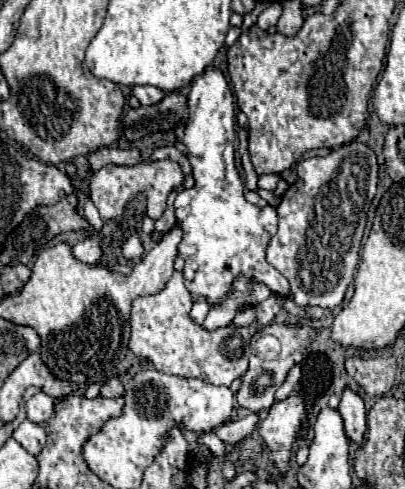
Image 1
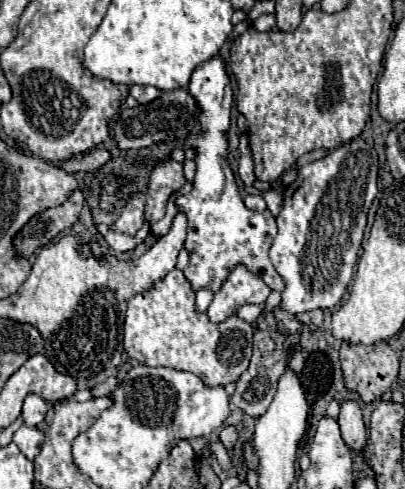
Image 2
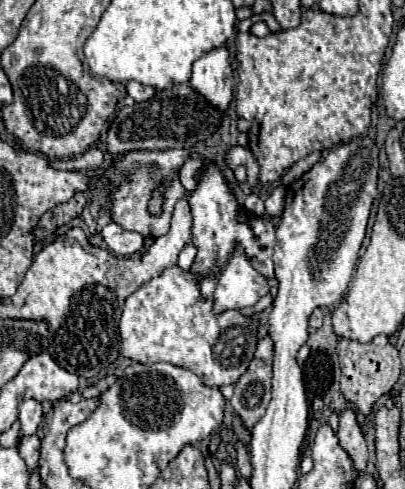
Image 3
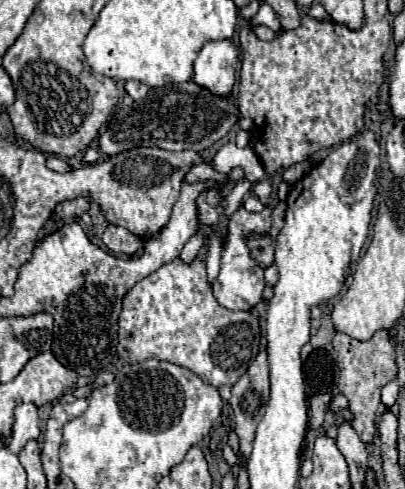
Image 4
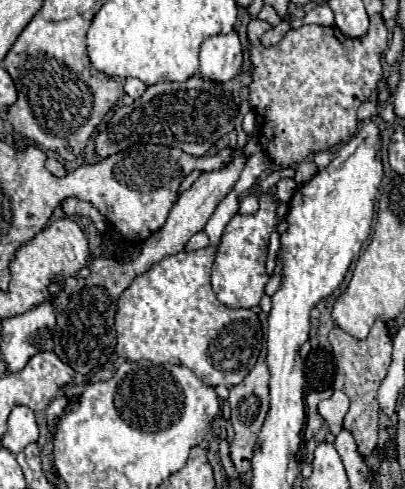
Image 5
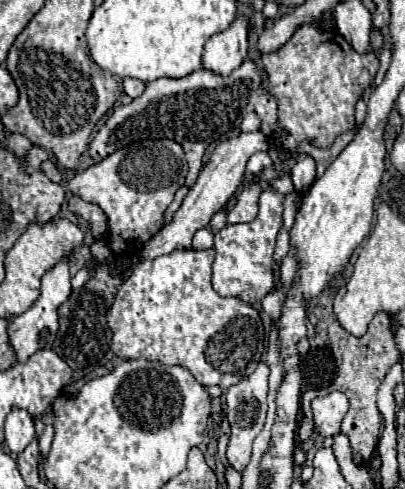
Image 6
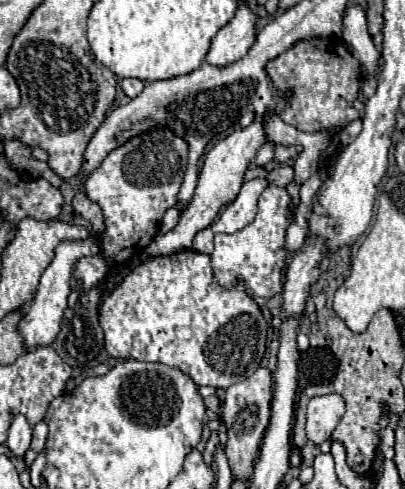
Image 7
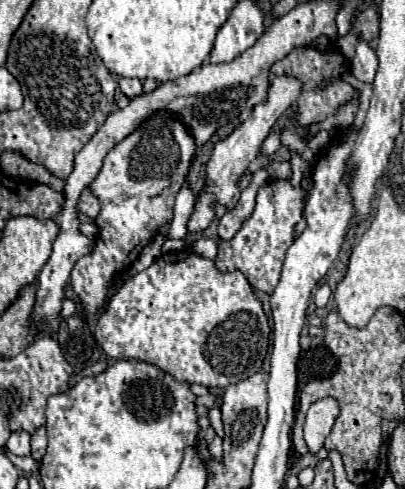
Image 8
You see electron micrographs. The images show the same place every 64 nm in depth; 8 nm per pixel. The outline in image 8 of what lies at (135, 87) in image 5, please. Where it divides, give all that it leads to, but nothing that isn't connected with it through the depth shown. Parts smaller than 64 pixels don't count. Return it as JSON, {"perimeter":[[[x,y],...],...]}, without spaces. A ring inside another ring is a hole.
{"perimeter":[[[120,78],[120,90],[128,96],[128,98],[136,98],[142,94],[142,82],[136,78]]]}

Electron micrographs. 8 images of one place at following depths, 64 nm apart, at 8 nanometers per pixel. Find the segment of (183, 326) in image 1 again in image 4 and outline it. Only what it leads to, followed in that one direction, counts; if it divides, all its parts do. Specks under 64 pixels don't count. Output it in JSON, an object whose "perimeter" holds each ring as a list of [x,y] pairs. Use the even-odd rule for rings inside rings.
{"perimeter":[[[202,248],[192,264],[184,264],[180,258],[164,264],[152,276],[140,280],[124,296],[122,314],[118,320],[118,354],[132,362],[144,362],[156,358],[184,366],[196,376],[200,376],[206,384],[218,388],[224,384],[226,386],[236,384],[236,380],[248,370],[250,362],[256,358],[260,348],[260,328],[258,328],[258,318],[252,312],[232,312],[216,302],[212,288],[206,282],[206,264],[202,260],[206,252],[208,250]]]}

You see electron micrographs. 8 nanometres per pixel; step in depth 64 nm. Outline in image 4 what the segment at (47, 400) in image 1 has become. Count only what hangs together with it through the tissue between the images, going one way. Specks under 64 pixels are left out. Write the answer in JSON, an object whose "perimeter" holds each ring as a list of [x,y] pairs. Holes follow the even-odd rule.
{"perimeter":[[[18,404],[16,406],[16,422],[12,426],[12,442],[8,446],[10,452],[18,454],[28,440],[36,440],[40,436],[40,418],[38,408],[34,404]]]}

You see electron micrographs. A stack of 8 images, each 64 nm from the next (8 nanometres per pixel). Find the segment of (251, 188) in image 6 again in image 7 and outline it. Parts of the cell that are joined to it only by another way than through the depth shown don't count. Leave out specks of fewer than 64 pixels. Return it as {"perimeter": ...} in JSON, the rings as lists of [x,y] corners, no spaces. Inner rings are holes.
{"perimeter":[[[254,178],[250,182],[244,182],[240,194],[236,196],[236,200],[232,204],[228,204],[224,208],[224,212],[210,226],[212,232],[216,232],[216,234],[218,232],[232,234],[232,232],[238,232],[240,228],[248,226],[256,216],[258,196],[262,194],[262,190],[266,186],[268,186],[266,178]]]}

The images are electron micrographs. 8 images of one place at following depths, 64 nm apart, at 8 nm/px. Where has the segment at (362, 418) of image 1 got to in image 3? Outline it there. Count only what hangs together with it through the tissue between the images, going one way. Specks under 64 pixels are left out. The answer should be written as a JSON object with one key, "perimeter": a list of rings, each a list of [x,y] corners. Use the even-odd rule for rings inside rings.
{"perimeter":[[[348,408],[348,410],[344,410],[340,414],[338,438],[340,438],[340,446],[352,456],[354,468],[356,470],[364,470],[366,468],[366,460],[368,460],[368,450],[366,450],[364,434],[362,434],[362,430],[358,426],[356,412],[352,408]]]}

